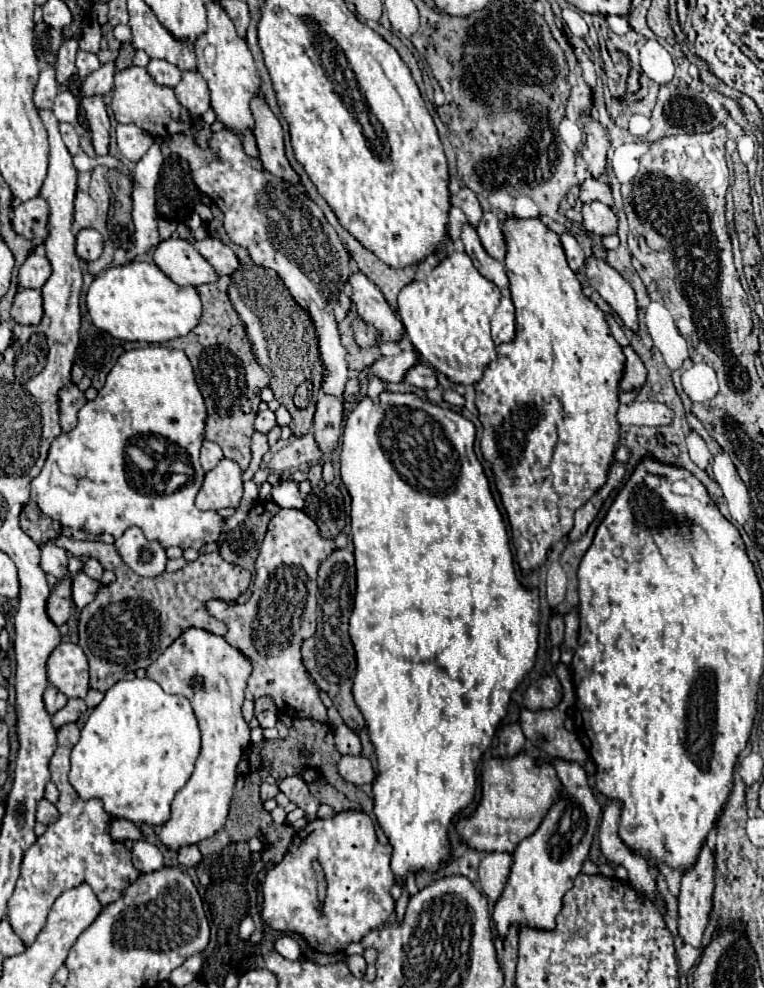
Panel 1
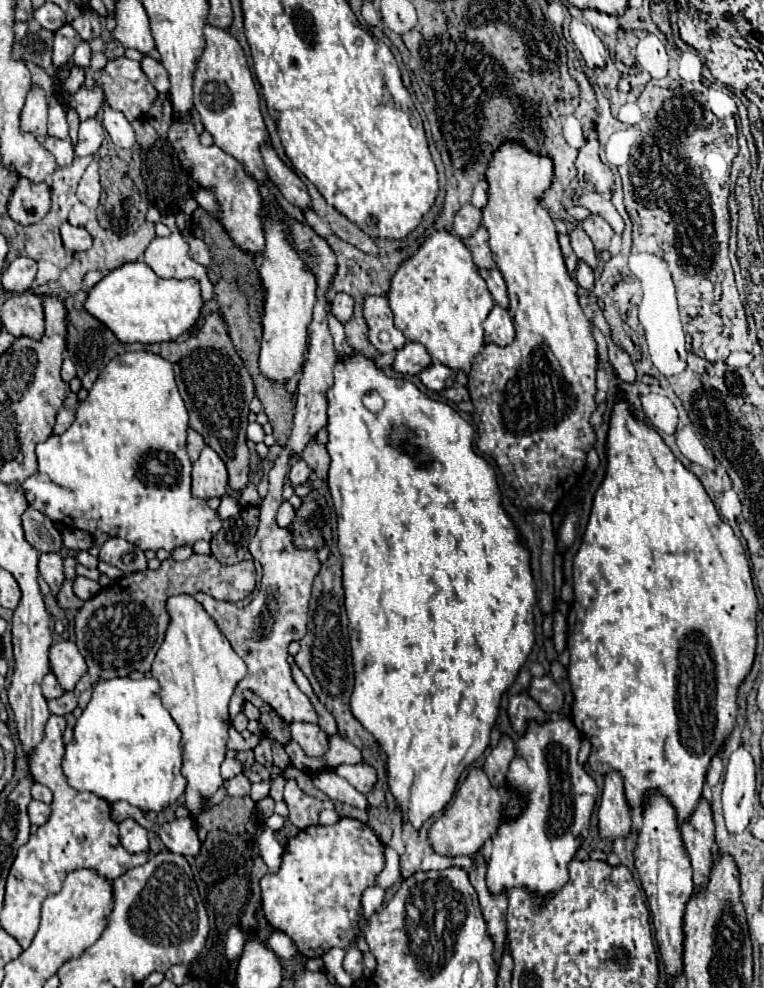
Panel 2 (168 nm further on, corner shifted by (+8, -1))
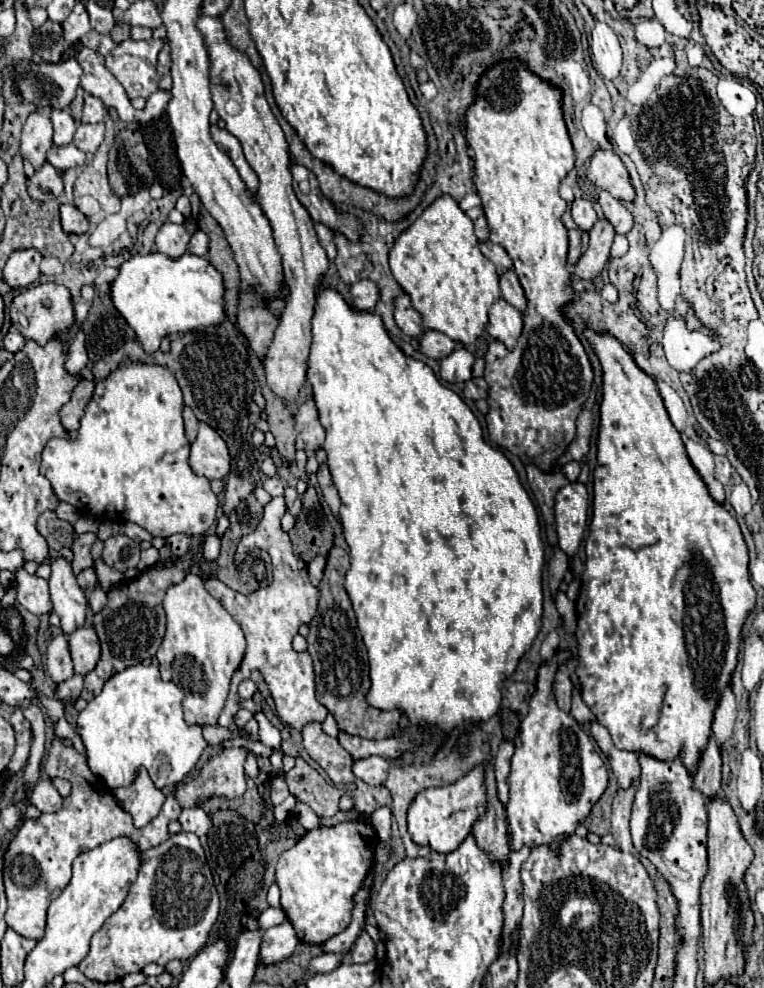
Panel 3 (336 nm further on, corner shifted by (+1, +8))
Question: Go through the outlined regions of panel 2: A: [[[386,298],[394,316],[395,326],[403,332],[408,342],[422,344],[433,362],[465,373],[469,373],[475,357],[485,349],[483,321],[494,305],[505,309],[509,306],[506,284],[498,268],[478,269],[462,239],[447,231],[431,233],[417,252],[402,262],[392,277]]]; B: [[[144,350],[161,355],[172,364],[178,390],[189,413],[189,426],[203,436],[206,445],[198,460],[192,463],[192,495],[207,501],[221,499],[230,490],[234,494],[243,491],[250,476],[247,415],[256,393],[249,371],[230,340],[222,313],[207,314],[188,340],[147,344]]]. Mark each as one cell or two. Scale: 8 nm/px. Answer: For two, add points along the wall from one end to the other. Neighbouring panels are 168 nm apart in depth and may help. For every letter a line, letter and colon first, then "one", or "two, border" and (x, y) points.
A: two, border (478, 269), (477, 273), (486, 284), (494, 304)
B: two, border (206, 445), (224, 463), (229, 490)

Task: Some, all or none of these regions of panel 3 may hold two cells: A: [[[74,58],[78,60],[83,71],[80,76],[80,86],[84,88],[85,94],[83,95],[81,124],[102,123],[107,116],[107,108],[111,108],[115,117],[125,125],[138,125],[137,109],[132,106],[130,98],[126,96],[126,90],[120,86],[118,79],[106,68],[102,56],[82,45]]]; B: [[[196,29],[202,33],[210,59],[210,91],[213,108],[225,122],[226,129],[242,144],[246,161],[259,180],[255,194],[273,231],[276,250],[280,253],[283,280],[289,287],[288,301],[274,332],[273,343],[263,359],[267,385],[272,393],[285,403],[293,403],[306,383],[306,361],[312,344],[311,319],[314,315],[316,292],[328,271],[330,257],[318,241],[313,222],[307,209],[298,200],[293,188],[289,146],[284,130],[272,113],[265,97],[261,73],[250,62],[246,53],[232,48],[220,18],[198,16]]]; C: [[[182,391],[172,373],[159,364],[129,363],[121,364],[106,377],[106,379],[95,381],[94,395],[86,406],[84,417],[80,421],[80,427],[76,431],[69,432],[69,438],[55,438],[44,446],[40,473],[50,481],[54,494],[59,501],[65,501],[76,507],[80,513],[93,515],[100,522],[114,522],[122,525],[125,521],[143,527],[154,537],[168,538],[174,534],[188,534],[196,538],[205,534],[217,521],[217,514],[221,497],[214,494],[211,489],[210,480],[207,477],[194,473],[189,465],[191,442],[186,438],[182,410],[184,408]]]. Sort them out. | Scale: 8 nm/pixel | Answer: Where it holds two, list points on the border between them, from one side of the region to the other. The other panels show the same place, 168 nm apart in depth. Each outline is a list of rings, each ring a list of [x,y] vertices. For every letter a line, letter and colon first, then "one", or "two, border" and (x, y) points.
A: two, border (85, 93), (93, 94), (106, 108)
B: one
C: one

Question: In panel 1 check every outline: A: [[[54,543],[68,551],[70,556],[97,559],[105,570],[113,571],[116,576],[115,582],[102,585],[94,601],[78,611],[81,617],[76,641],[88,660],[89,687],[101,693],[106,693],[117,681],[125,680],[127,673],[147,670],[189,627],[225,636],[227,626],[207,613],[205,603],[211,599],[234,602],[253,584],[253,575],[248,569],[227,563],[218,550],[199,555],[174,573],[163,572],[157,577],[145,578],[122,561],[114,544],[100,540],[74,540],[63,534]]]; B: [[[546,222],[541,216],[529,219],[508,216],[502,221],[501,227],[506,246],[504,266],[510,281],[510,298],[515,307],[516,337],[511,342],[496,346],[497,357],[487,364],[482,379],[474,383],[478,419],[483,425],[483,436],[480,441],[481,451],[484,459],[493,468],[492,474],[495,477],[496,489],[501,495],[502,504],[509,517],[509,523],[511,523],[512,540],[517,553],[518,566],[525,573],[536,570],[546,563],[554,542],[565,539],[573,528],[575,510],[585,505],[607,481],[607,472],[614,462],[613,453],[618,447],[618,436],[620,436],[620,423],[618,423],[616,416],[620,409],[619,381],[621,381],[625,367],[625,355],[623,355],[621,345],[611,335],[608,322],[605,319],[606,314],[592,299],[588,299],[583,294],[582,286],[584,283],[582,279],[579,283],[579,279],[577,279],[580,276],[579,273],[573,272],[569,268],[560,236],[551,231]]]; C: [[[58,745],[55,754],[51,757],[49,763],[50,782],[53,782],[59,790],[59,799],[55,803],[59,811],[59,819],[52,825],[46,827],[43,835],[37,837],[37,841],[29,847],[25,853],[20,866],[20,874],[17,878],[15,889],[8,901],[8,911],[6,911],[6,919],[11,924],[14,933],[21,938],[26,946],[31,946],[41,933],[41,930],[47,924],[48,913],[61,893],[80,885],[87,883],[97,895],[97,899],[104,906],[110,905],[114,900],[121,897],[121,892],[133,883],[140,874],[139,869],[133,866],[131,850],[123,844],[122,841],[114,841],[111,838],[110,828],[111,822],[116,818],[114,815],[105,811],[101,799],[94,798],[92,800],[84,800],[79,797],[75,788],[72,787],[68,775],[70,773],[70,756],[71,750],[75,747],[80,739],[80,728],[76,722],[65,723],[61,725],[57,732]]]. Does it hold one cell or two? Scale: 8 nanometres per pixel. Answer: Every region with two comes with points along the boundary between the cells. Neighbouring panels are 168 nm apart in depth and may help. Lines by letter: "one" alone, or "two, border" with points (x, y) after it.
A: one
B: one
C: one

